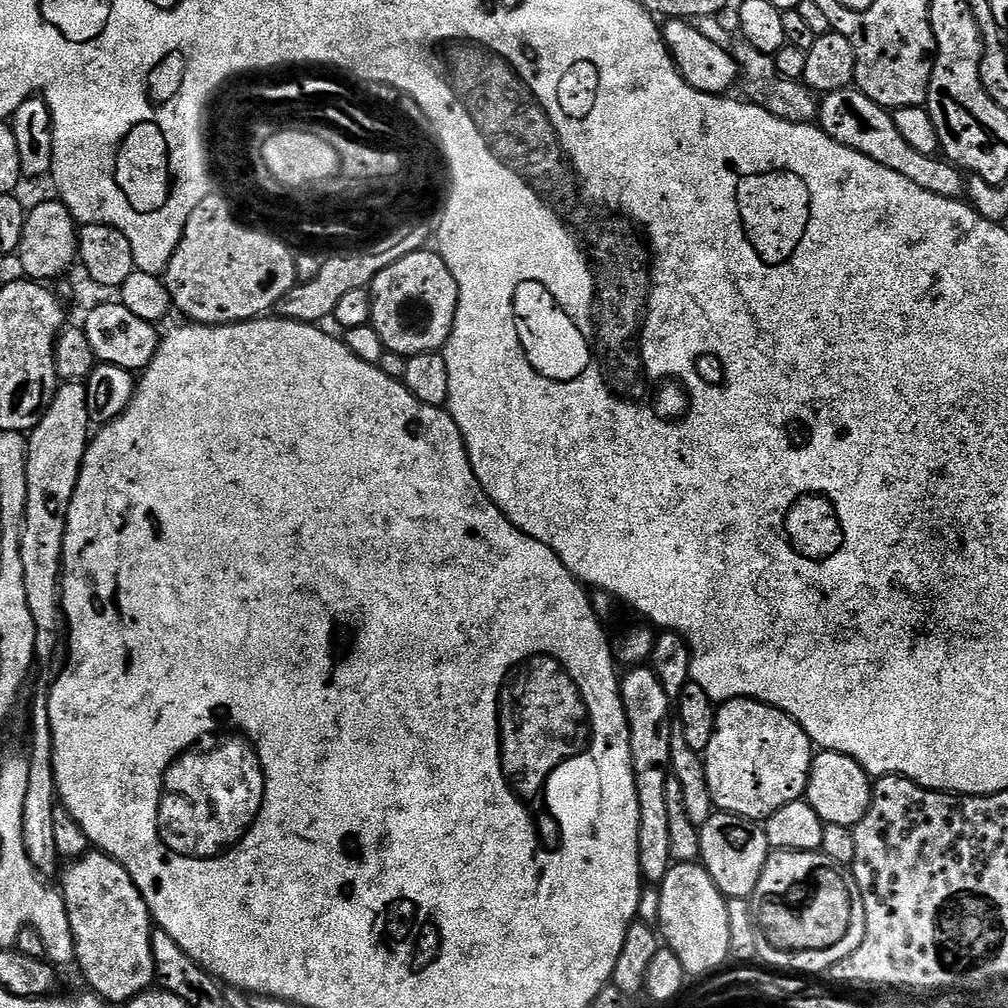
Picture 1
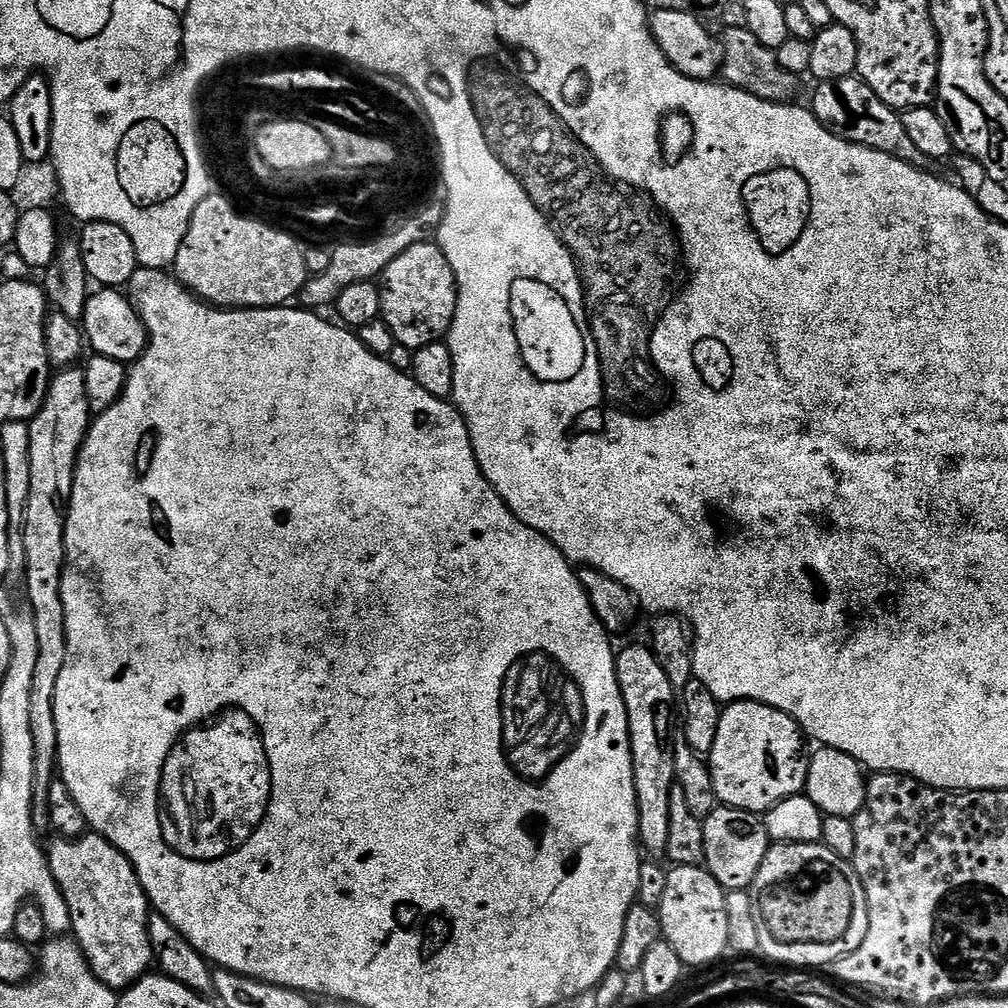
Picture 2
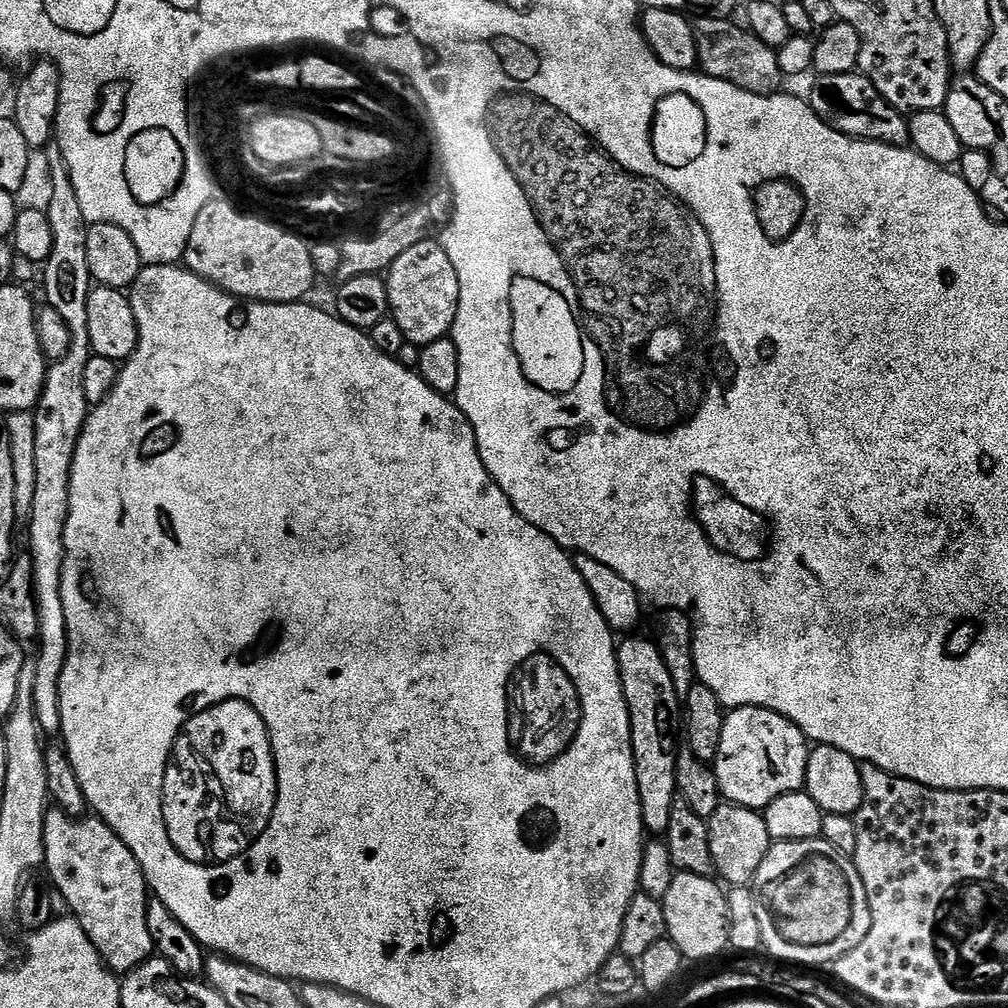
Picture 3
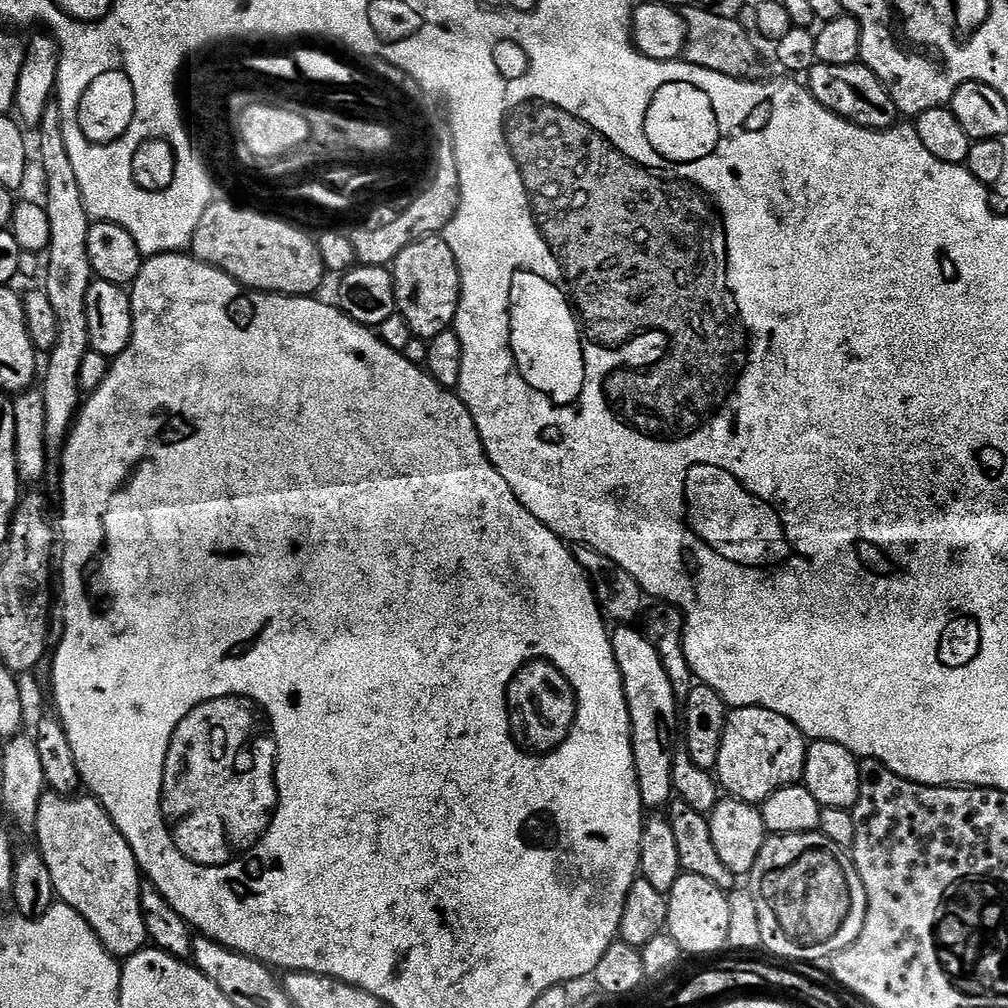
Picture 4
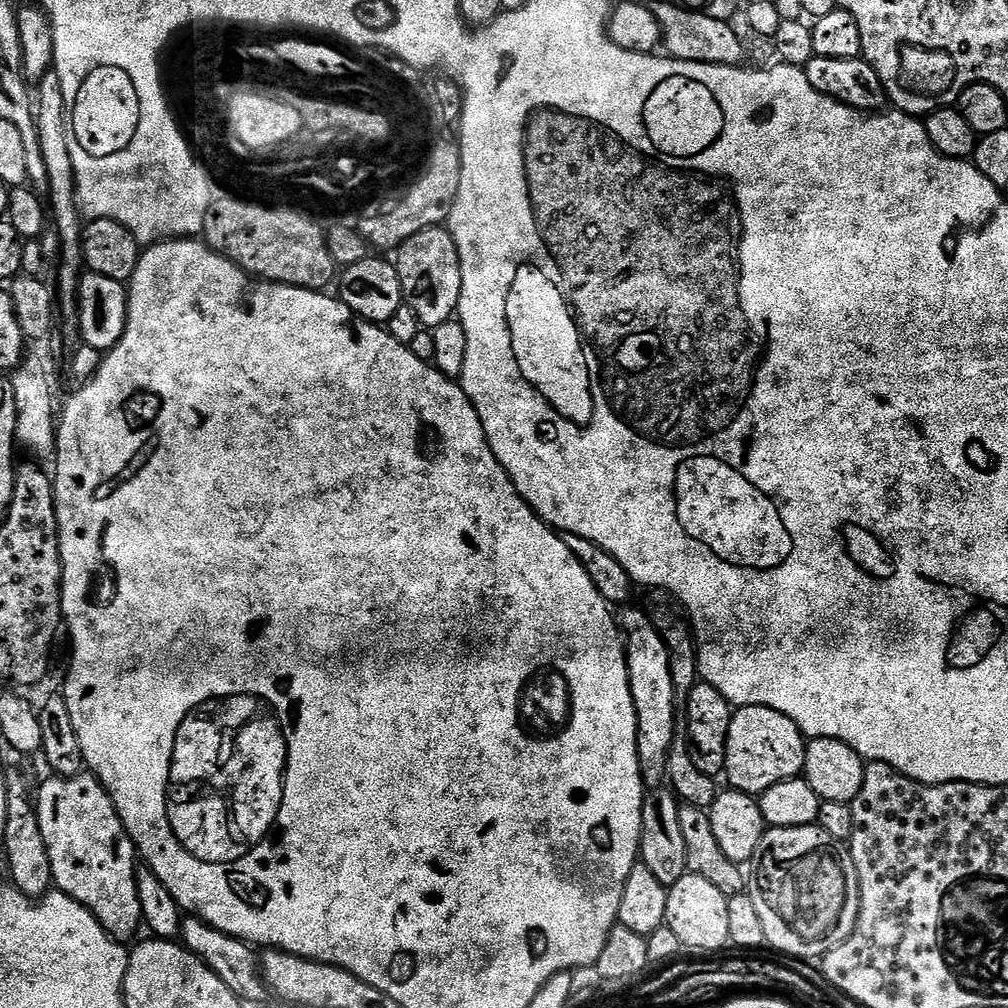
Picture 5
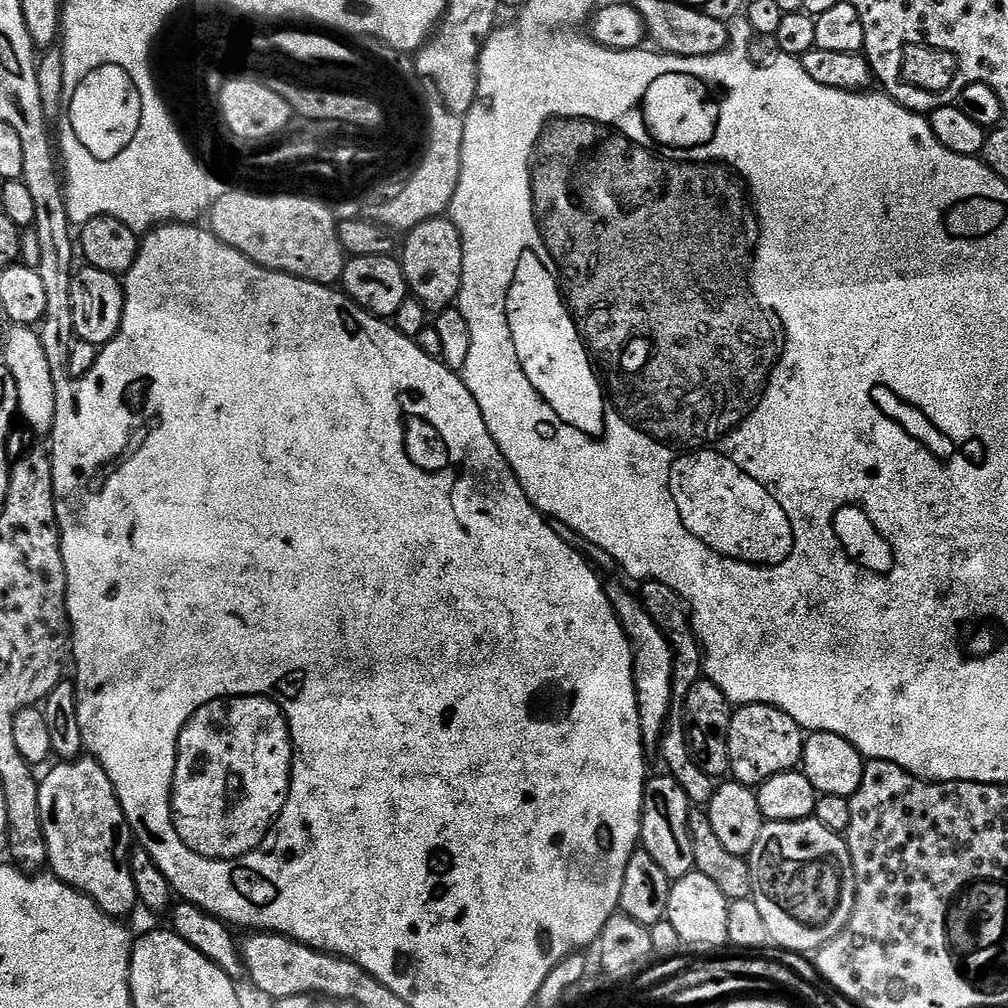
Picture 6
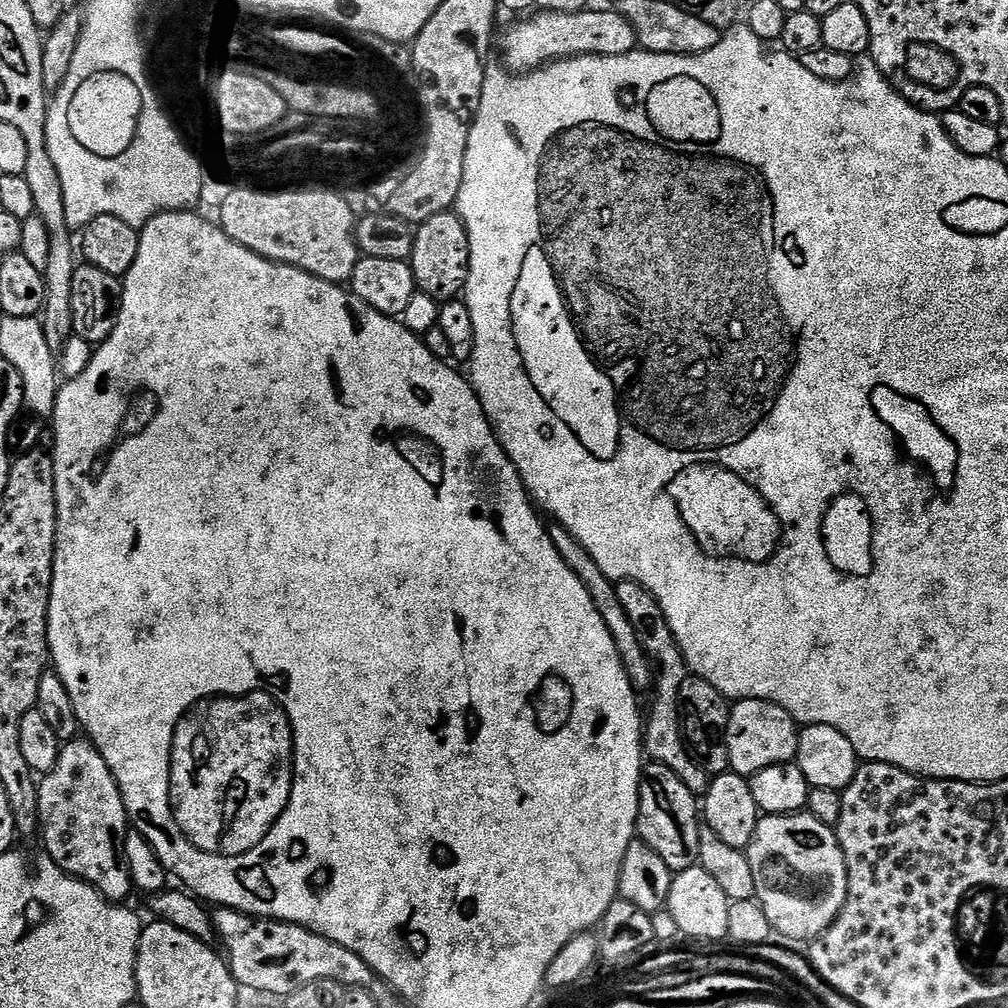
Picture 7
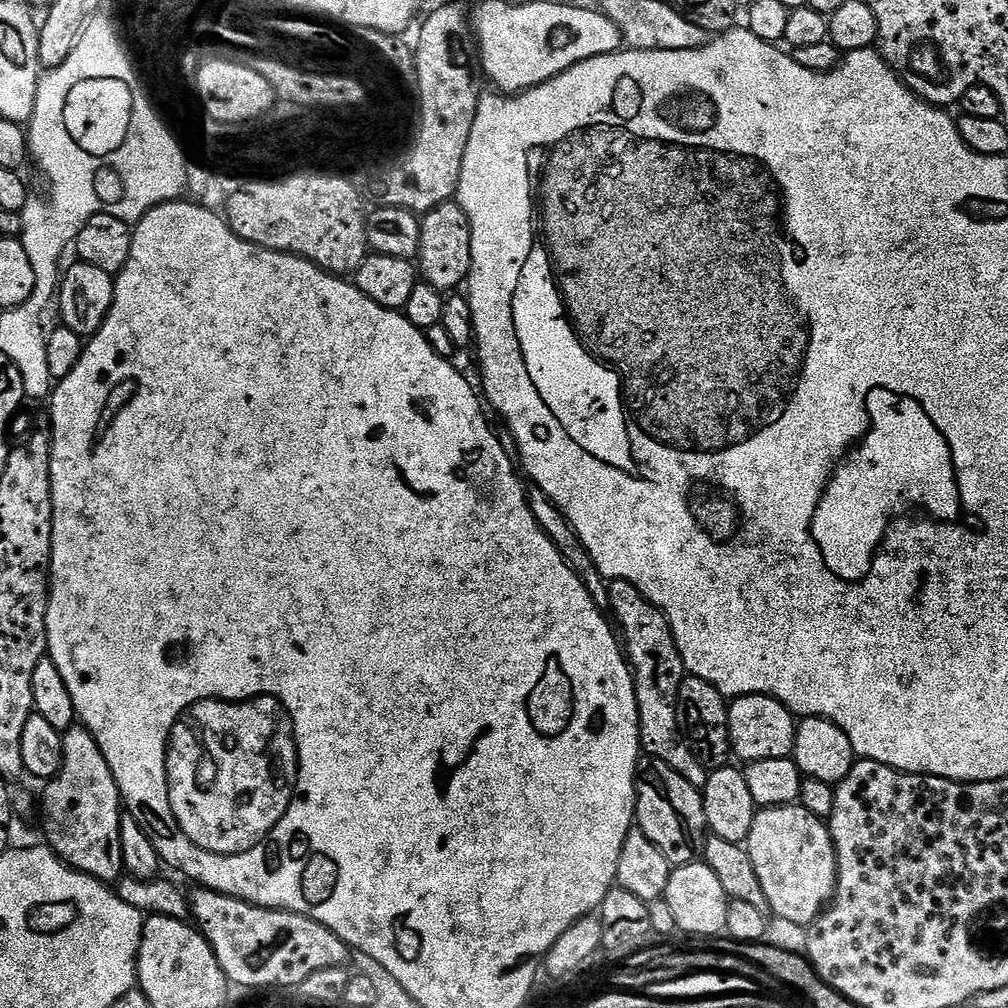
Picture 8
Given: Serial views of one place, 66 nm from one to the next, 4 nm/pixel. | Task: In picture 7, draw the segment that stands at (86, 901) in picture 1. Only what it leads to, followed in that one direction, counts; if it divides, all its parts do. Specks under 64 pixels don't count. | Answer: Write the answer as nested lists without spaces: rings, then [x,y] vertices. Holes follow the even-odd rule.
[[[77,738],[69,740],[61,747],[60,757],[56,763],[56,769],[53,772],[47,773],[39,781],[40,797],[38,798],[38,806],[40,807],[40,815],[38,817],[38,828],[42,833],[44,832],[44,848],[43,851],[58,865],[66,874],[78,877],[79,880],[85,880],[90,886],[97,888],[103,896],[113,902],[127,901],[128,895],[133,895],[134,889],[132,887],[132,879],[128,873],[128,863],[124,860],[124,843],[130,831],[128,823],[128,811],[124,805],[122,794],[118,790],[118,786],[114,782],[114,774],[110,774],[110,766],[106,766],[106,762],[102,758],[102,754],[98,754],[98,750],[93,746],[91,740],[87,738]]]

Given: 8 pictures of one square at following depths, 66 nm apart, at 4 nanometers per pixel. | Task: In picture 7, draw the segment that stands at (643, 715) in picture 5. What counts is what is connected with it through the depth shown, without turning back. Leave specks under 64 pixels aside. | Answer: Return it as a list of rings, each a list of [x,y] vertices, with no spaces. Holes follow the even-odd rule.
[[[552,522],[547,525],[547,529],[556,549],[562,554],[562,558],[582,578],[584,585],[590,590],[590,594],[594,598],[594,602],[614,638],[614,642],[618,646],[618,652],[624,660],[624,668],[628,671],[632,687],[640,694],[644,694],[647,688],[649,691],[654,684],[652,662],[648,658],[648,653],[644,651],[644,641],[641,633],[636,625],[632,623],[632,617],[629,616],[627,608],[624,607],[624,601],[617,585],[610,578],[606,578],[606,574],[602,574],[602,566],[598,566],[598,562],[594,562],[592,555],[578,542],[578,538],[574,538],[572,532],[565,530],[563,524]]]

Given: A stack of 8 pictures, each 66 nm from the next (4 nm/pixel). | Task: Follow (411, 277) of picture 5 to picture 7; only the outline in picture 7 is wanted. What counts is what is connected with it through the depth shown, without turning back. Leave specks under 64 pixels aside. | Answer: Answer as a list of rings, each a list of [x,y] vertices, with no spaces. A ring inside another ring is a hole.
[[[449,210],[442,214],[434,214],[434,218],[419,224],[415,234],[410,263],[417,289],[441,302],[457,299],[464,291],[464,283],[468,281],[470,266],[470,242],[466,226],[455,211]]]

